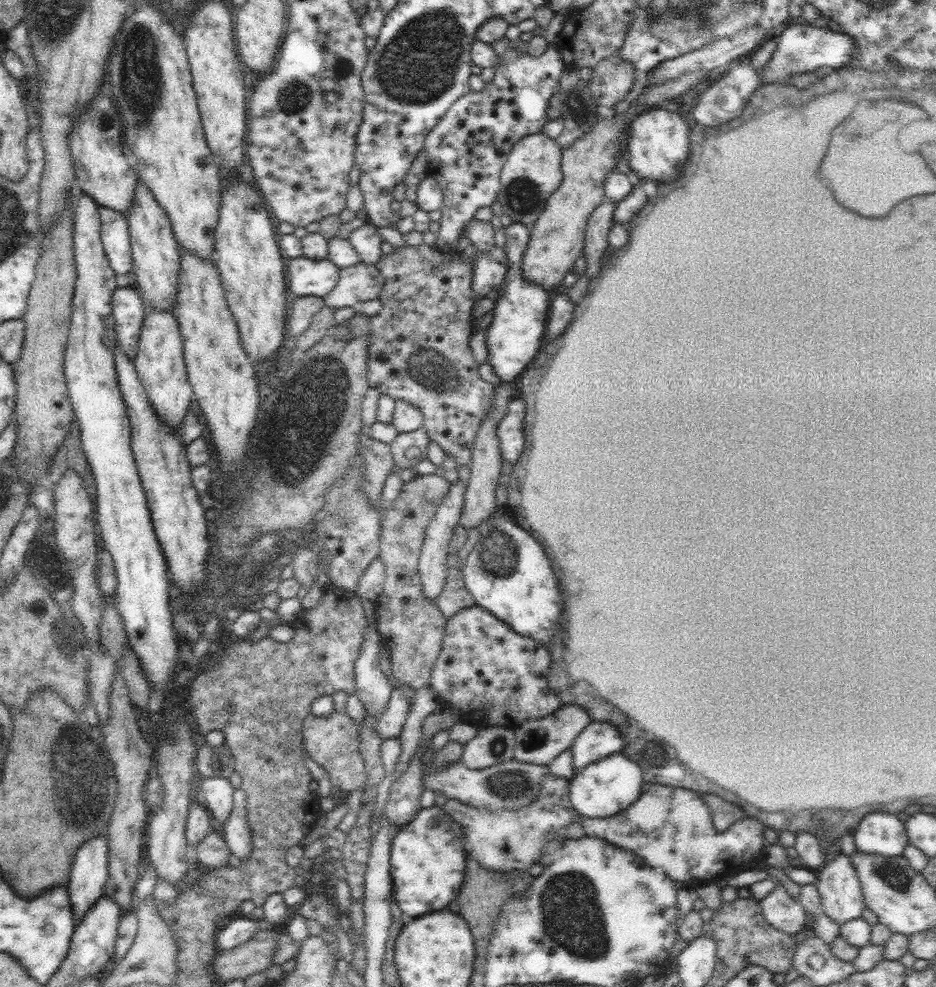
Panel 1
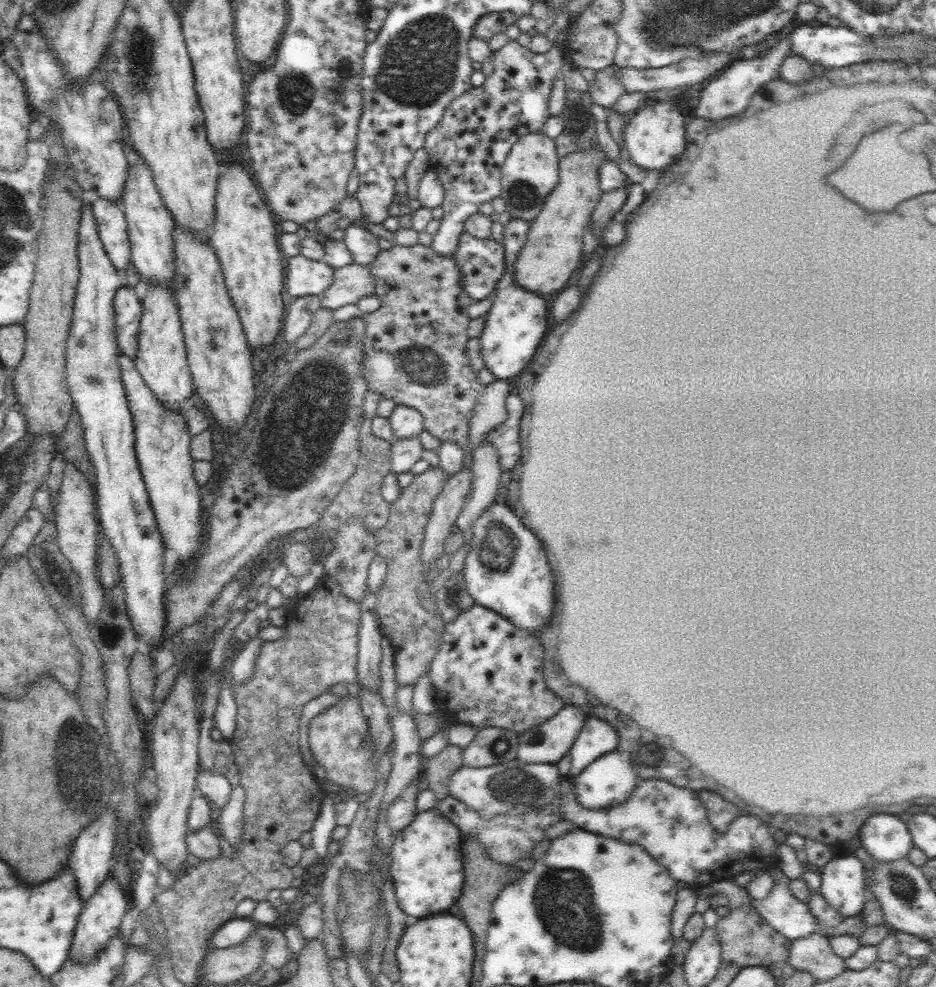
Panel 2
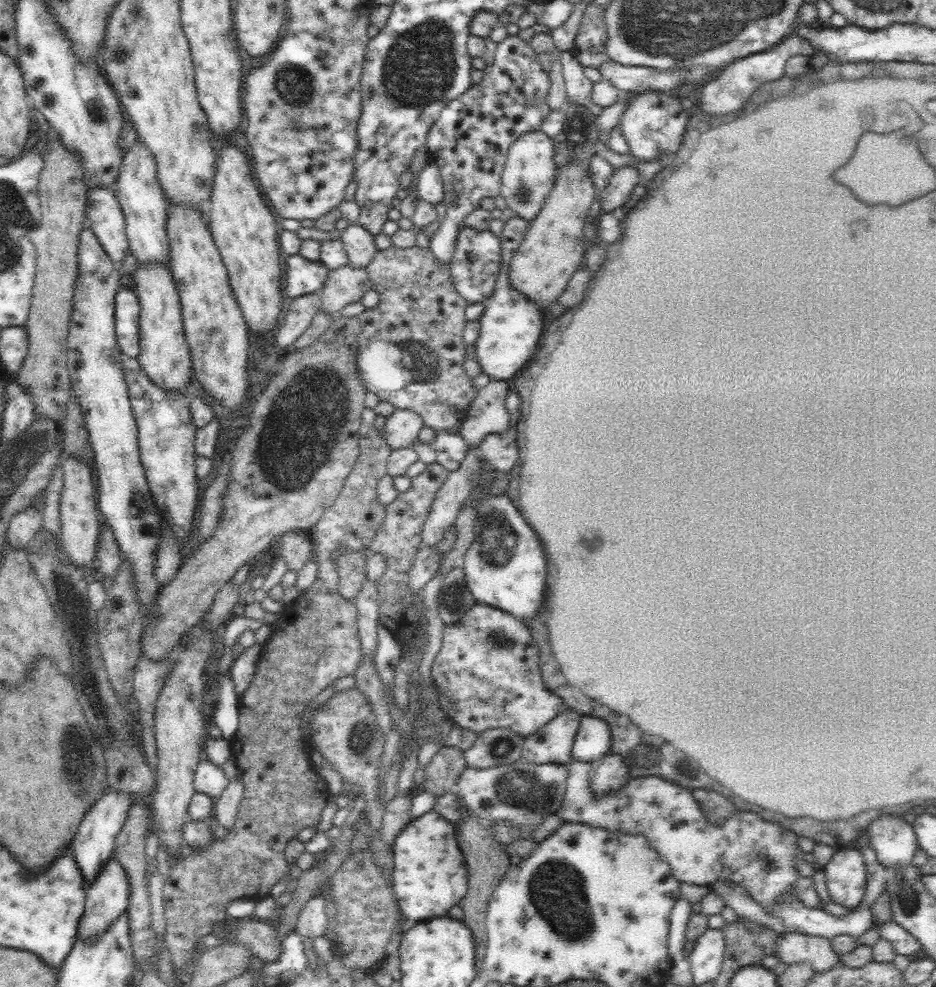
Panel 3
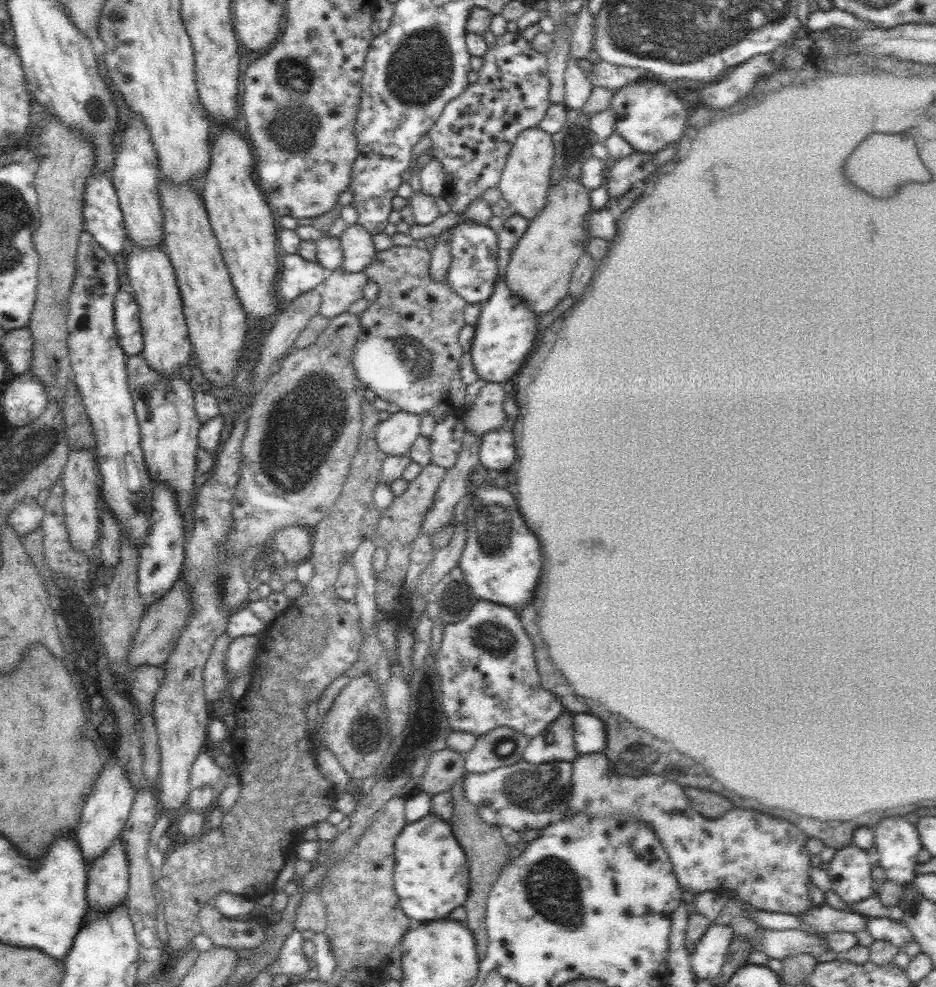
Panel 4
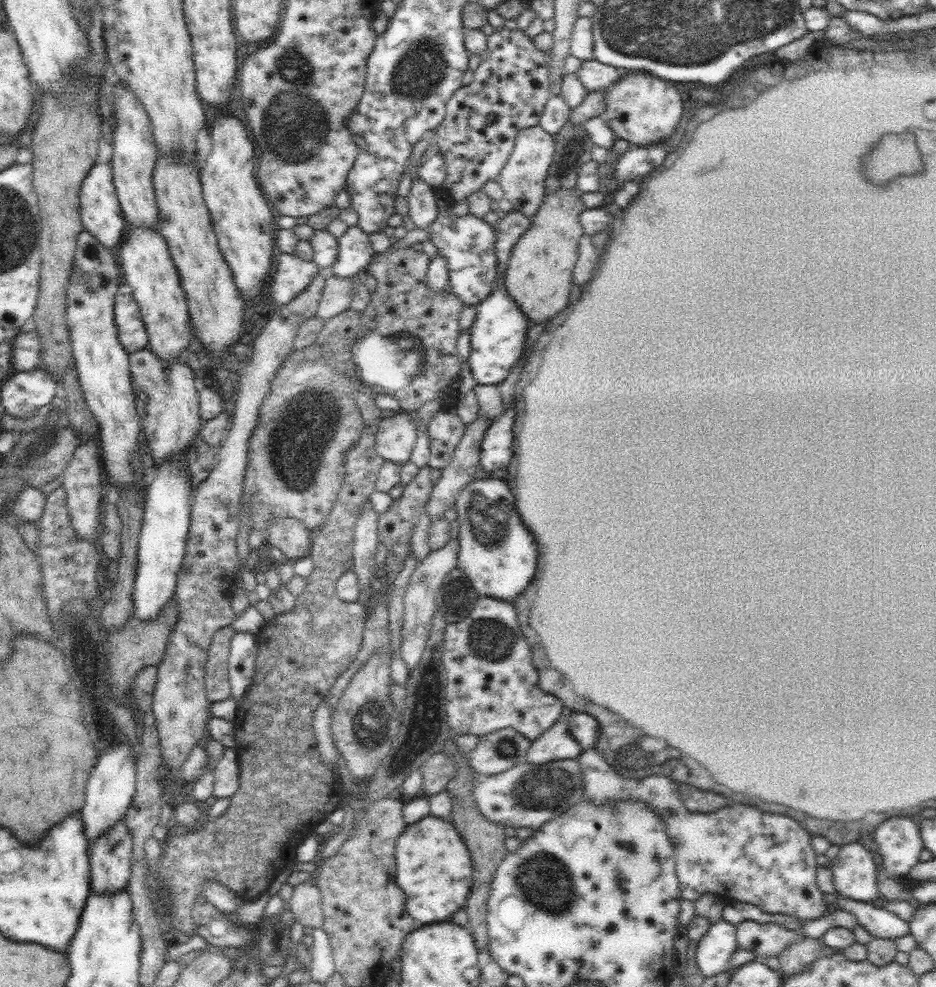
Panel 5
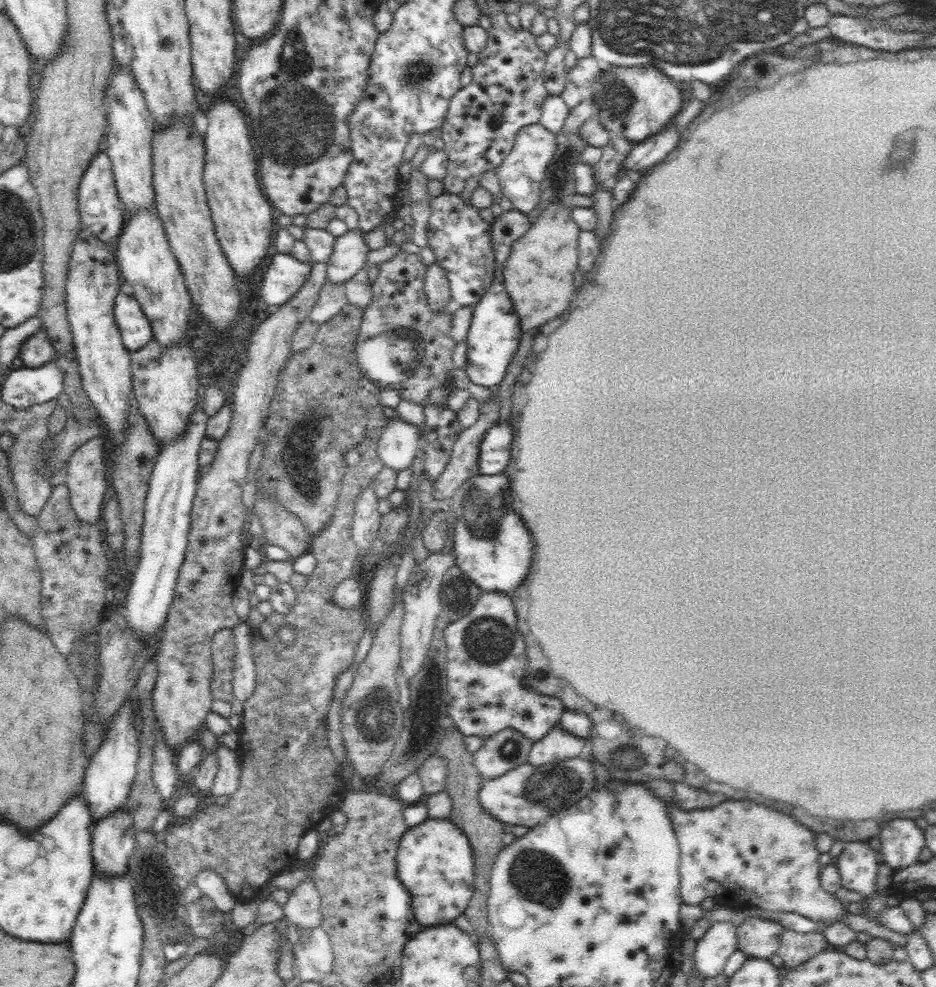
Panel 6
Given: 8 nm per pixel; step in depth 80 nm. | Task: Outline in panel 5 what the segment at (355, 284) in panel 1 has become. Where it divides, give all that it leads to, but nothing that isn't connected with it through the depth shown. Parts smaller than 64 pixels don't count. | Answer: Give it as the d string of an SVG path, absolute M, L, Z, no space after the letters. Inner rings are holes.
M331 276L325 280L316 318L328 321L334 315L350 308L355 284L351 277Z

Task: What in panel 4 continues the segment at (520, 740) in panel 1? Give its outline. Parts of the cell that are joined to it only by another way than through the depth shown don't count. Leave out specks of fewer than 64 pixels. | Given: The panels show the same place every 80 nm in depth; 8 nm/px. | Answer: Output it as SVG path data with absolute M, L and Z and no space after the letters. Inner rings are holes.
M568 710L530 739L524 749L523 760L532 764L553 761L574 762L579 752L575 747L573 713Z

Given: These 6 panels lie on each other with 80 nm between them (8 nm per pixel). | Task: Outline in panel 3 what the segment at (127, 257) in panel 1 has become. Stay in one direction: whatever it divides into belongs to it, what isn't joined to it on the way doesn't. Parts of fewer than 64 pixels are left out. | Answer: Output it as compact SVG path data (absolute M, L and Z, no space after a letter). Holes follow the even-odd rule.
M111 187L89 189L84 227L90 227L114 264L124 262L129 254L125 216Z

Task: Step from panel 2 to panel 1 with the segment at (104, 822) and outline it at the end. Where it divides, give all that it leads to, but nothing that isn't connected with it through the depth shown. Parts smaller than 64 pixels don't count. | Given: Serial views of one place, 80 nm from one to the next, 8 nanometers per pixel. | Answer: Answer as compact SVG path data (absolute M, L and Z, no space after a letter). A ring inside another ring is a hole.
M106 833L97 834L83 842L76 851L67 884L75 925L103 896L109 877L108 847Z

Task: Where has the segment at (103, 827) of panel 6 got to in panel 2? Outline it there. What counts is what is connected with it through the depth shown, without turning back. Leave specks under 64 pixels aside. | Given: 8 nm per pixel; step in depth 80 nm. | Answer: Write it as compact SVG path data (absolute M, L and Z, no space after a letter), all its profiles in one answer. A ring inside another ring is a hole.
M110 872L109 877L99 886L98 892L84 902L80 909L69 957L74 962L92 962L101 953L100 950L107 949L112 937L119 932L121 920L130 907L129 896Z

